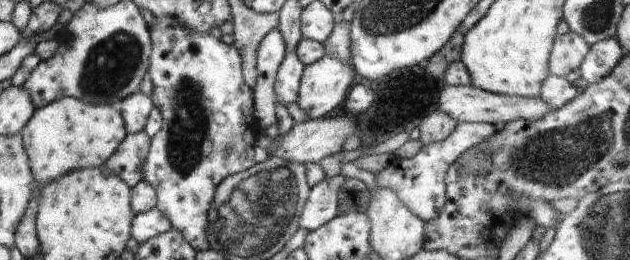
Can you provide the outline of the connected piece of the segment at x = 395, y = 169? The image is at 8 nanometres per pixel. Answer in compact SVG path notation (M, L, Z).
M458 122L457 127L449 137L446 137L437 144L424 145L415 157L401 159L397 156L392 156L387 167L373 174L375 181L377 181L379 188L392 189L398 195L398 198L409 208L409 211L412 211L424 222L428 222L429 220L435 219L441 213L445 205L446 183L444 179L449 167L456 163L457 158L464 151L467 151L473 146L477 146L480 142L488 140L495 133L495 130L495 125L489 125L483 122Z

